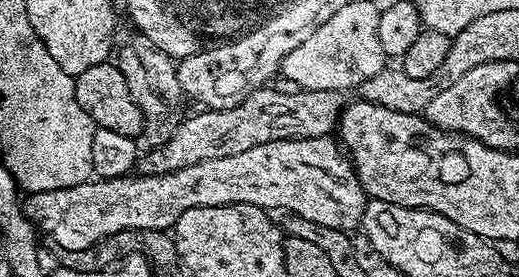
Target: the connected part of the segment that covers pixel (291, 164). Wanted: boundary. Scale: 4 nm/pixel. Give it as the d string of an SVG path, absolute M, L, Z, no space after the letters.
M334 136L325 137L290 137L280 141L270 141L261 143L257 147L249 147L249 151L241 151L241 155L225 155L221 159L213 159L205 163L193 163L193 167L185 167L177 171L168 173L153 173L150 175L128 175L126 177L108 177L106 179L92 179L81 183L77 187L65 187L64 189L43 189L39 193L32 193L25 201L25 216L35 226L36 230L44 237L52 237L56 241L56 246L65 251L82 251L85 248L93 247L97 242L104 240L107 236L115 235L117 232L129 231L130 229L159 229L174 230L177 219L185 215L193 207L217 207L218 205L232 205L233 203L245 203L256 205L268 211L286 211L295 213L303 219L315 220L324 227L342 229L344 231L355 231L362 226L363 212L367 206L369 198L363 190L363 185L359 181L359 176L355 174L355 167L351 163L351 158L341 148L340 142Z

